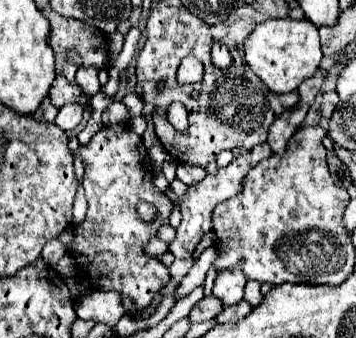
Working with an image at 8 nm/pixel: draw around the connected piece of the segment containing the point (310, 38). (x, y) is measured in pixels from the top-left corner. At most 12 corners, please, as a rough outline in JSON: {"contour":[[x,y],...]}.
{"contour":[[302,19],[262,21],[244,43],[250,69],[290,93],[320,65]]}

